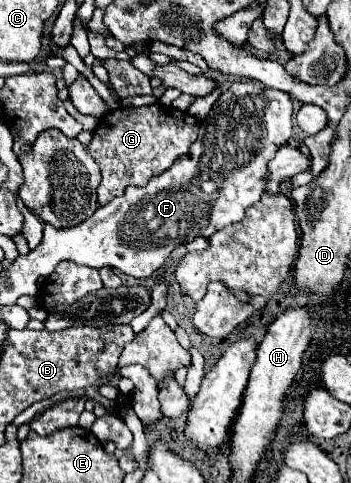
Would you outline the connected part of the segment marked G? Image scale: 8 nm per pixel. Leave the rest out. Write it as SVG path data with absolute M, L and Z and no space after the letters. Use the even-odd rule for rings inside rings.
M160 103L148 107L118 107L108 111L92 133L92 141L86 151L96 159L102 181L98 187L98 203L106 205L114 197L122 195L130 185L146 185L154 175L164 173L172 163L184 155L190 143L198 137L200 121L184 111L164 107Z

